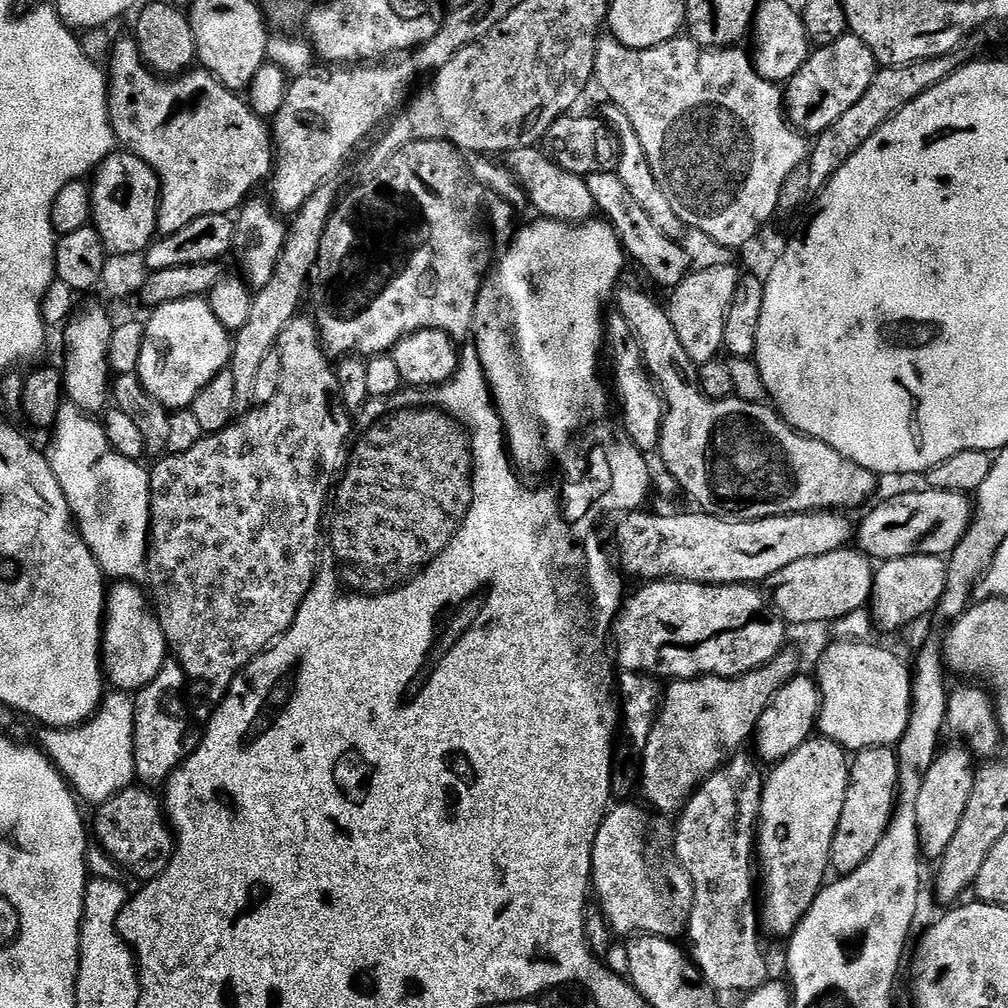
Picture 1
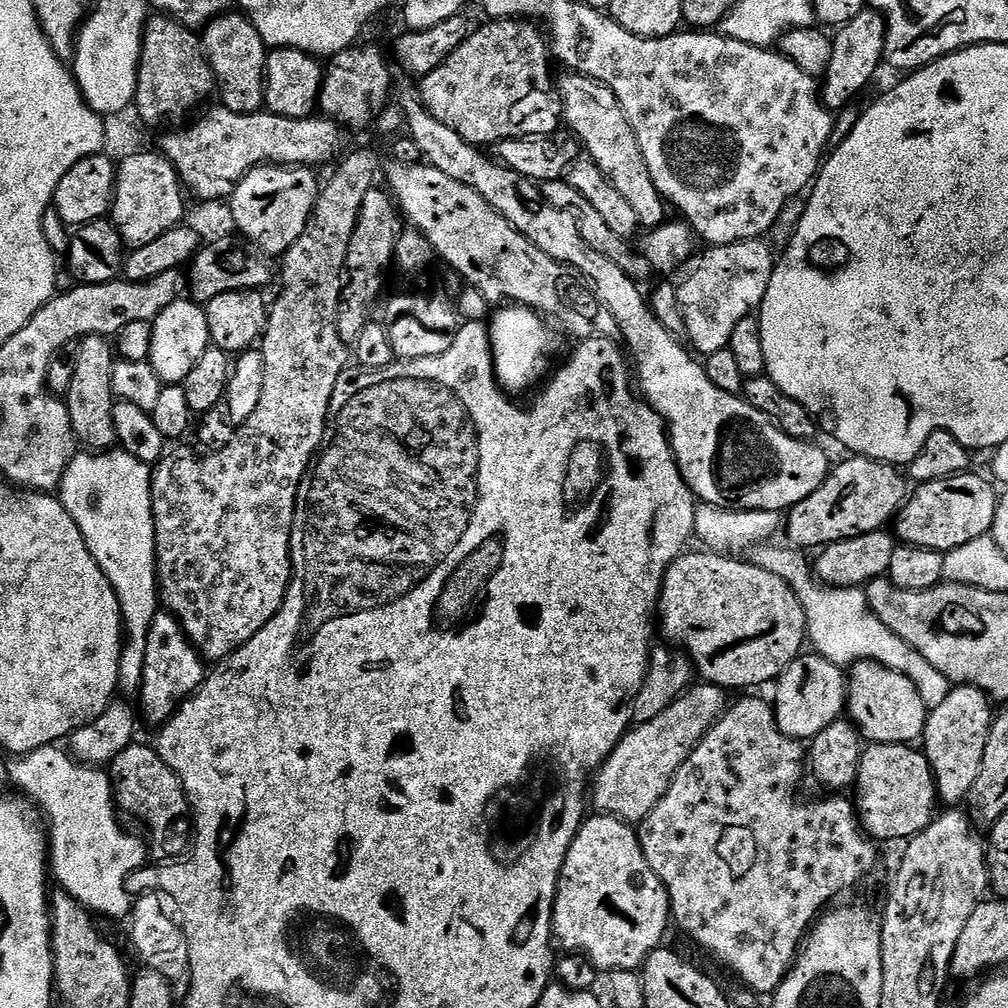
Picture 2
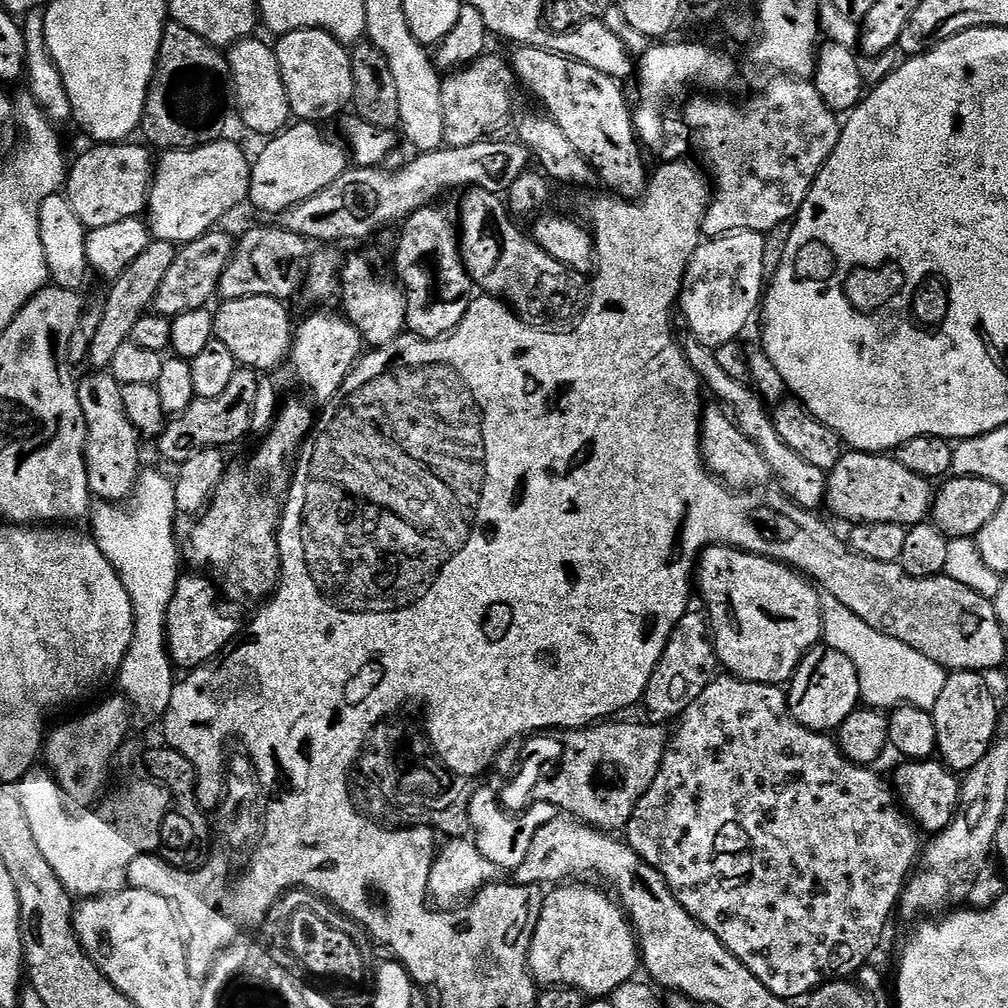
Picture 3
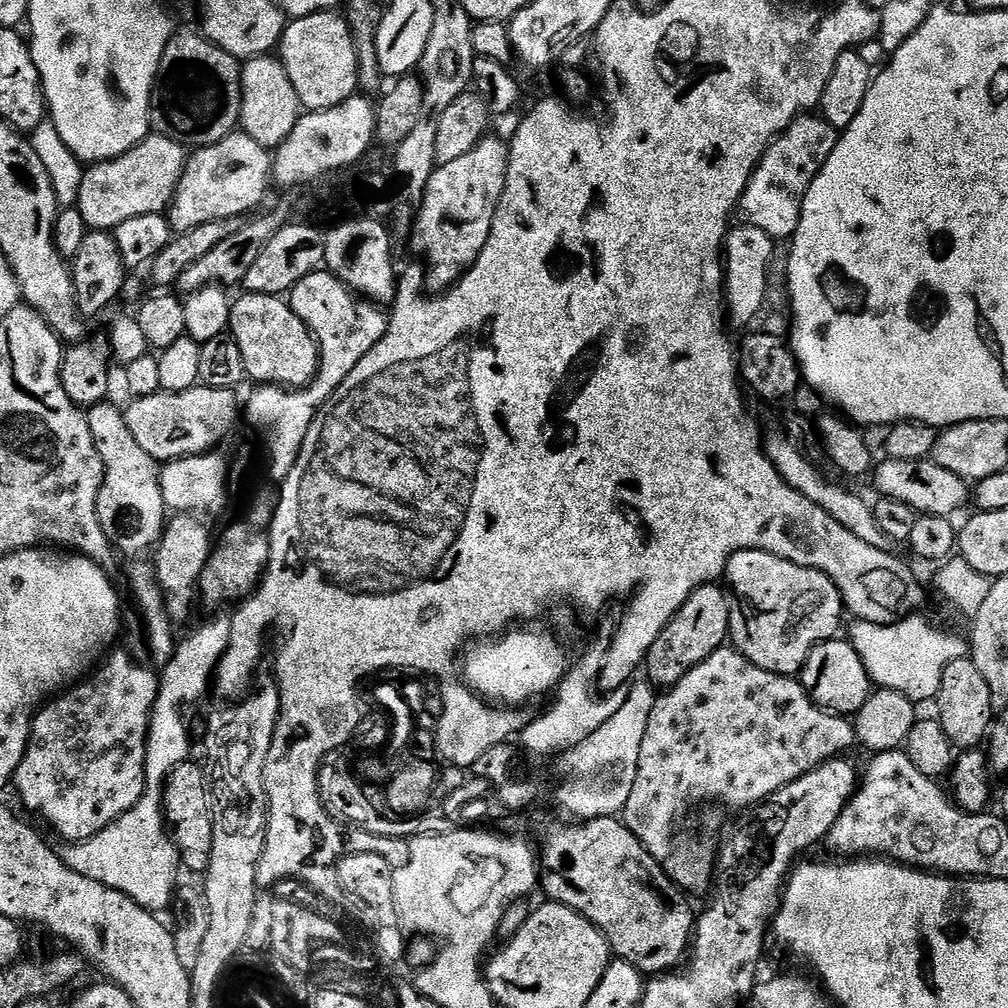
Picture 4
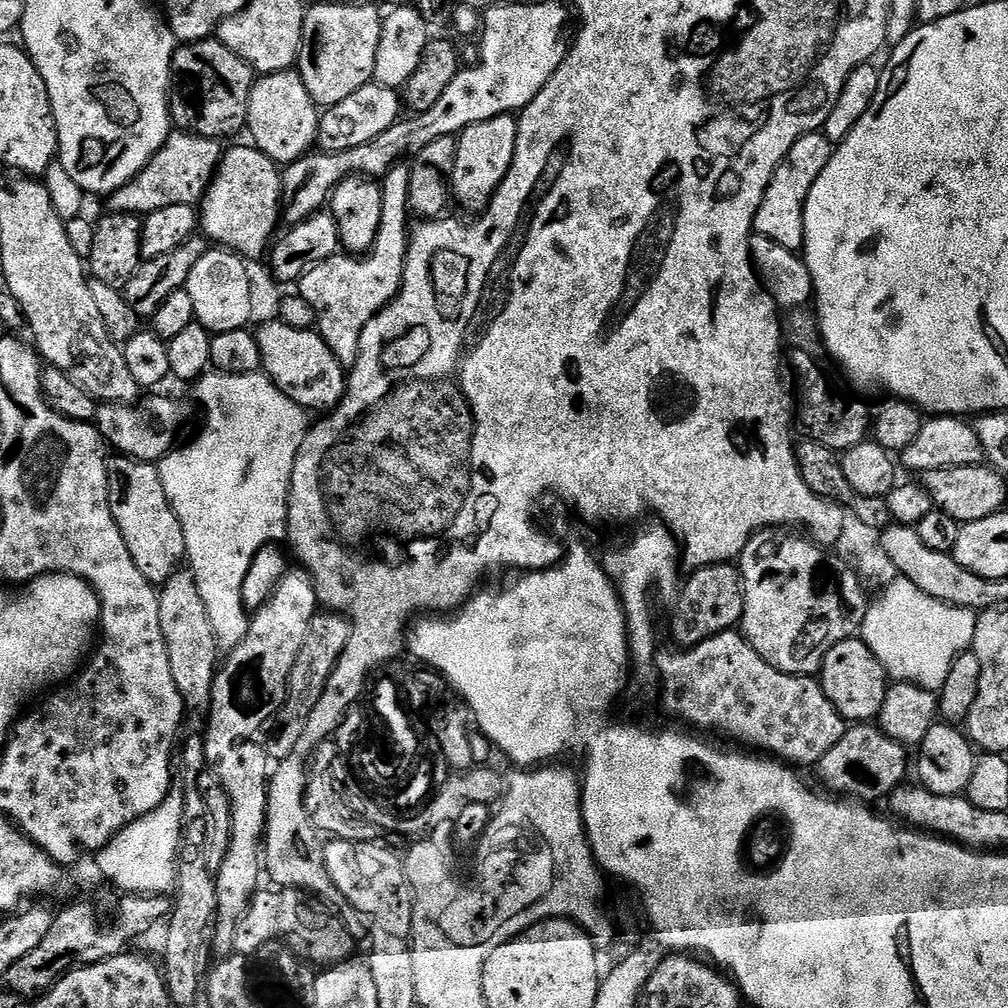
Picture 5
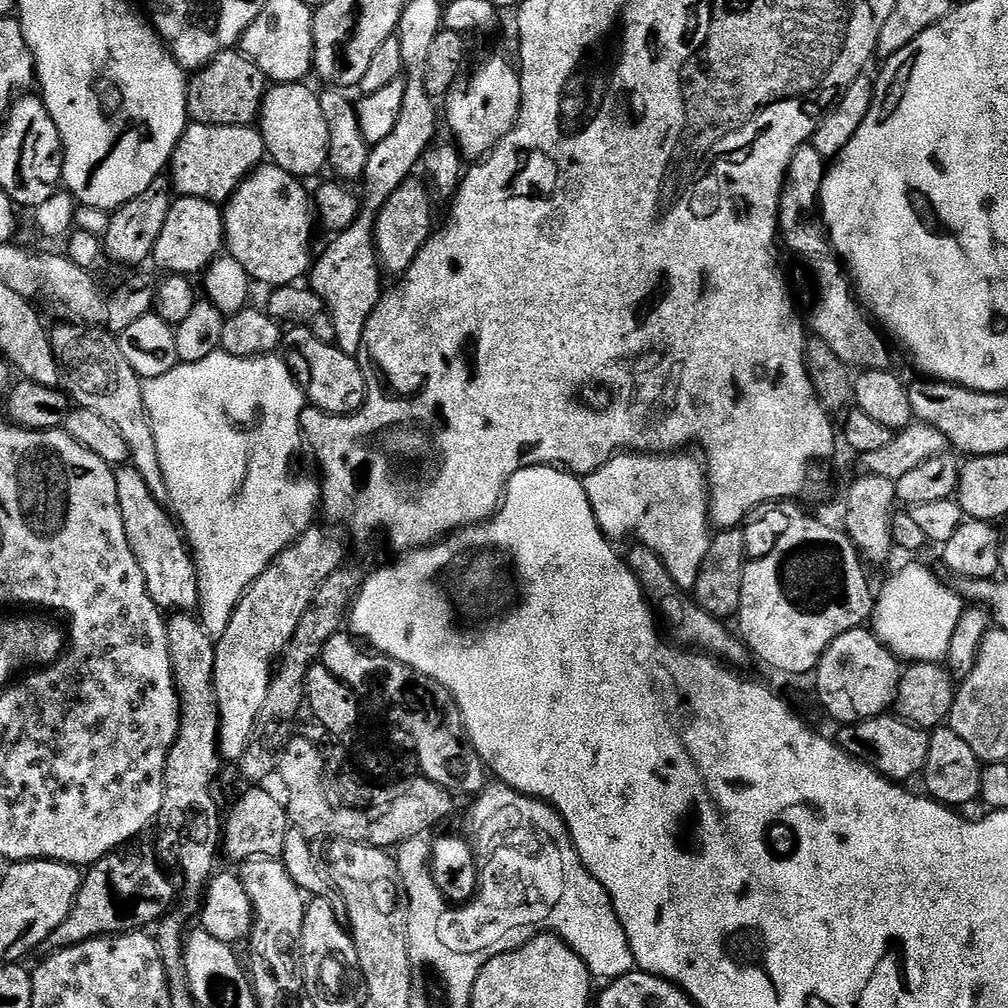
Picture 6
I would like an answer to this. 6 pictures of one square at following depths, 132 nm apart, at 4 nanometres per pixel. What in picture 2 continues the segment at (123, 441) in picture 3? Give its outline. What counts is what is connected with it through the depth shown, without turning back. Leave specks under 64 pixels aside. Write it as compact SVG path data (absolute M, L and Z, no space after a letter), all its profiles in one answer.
M85 336L80 340L78 367L66 403L79 443L92 450L111 449L118 440L112 413L112 379L117 359L111 339L103 336Z

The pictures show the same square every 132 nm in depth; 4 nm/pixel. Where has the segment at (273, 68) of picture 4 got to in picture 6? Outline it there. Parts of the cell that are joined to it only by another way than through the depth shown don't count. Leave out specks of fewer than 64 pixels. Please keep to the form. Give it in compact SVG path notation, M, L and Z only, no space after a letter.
M307 83L278 84L269 87L264 94L264 105L260 108L258 127L264 139L264 150L267 159L286 170L297 178L304 176L316 176L320 171L325 171L328 163L328 131L326 130L326 118L322 118L322 106L320 97L314 91L308 89Z

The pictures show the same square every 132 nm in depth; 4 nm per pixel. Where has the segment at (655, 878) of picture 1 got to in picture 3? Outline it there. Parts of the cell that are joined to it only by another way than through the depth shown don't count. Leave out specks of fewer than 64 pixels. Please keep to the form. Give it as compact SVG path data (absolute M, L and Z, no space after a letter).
M565 882L545 895L540 921L530 942L528 970L537 985L577 988L588 998L608 998L614 990L618 990L618 986L637 975L642 961L636 933L632 931L632 921L624 909L603 887L591 888L588 884L591 883Z

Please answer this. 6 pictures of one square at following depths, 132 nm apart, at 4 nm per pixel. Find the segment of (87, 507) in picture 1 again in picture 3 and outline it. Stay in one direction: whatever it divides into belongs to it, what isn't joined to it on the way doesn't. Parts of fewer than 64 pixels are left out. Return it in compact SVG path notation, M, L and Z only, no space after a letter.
M144 470L127 500L97 503L90 516L92 539L102 554L106 554L118 578L122 578L126 594L130 594L134 634L118 673L119 691L128 701L135 719L137 716L144 724L159 725L163 721L174 687L174 665L168 657L166 638L166 610L182 575L182 548L176 545L174 532L177 514L175 483L160 472Z

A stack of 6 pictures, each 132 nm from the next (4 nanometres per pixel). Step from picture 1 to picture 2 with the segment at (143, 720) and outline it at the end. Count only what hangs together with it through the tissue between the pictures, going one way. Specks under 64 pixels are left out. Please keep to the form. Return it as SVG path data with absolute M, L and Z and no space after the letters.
M167 610L157 611L156 617L154 618L154 622L150 626L150 634L146 640L146 662L144 663L144 673L142 674L142 682L140 683L140 691L138 693L138 699L140 699L140 708L139 711L142 713L144 711L144 716L149 720L150 723L156 724L155 726L163 726L168 723L169 718L175 714L178 705L187 700L192 693L196 692L201 684L204 682L204 677L206 675L206 661L203 656L200 655L199 652L196 651L196 648L192 643L188 641L188 635L182 630L182 626L178 621L174 619L172 613Z

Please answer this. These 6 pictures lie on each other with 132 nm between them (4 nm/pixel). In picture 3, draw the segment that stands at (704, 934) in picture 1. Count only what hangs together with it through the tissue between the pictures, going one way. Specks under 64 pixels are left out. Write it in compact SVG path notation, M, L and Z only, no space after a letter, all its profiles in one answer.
M717 675L702 695L694 698L678 721L680 729L671 733L668 748L664 751L662 766L646 794L638 802L626 829L626 843L645 860L651 868L656 868L667 882L669 890L682 902L686 914L690 914L770 994L789 1002L807 997L820 987L822 981L855 977L855 972L871 958L876 947L884 940L888 919L897 911L900 896L908 877L912 875L922 856L921 833L917 825L902 811L893 785L888 784L872 766L855 764L842 754L839 743L831 735L815 732L794 718L788 709L788 693L775 684L759 684L739 680L737 676Z

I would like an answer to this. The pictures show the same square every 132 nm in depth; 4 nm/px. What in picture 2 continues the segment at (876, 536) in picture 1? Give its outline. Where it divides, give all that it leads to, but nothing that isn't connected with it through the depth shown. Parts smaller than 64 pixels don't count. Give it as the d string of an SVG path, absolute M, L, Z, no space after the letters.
M969 470L961 476L919 485L894 517L895 539L901 545L913 544L916 548L945 553L958 546L966 546L966 542L974 542L974 538L989 535L996 513L998 492L974 473Z

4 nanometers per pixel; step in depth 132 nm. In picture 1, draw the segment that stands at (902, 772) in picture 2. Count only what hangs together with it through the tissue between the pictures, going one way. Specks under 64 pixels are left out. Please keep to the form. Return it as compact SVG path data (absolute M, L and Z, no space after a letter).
M867 748L855 753L850 764L850 786L846 790L846 806L838 818L838 830L832 843L831 867L840 876L850 874L874 854L874 846L888 829L892 810L896 807L896 787L900 781L900 762L895 751L887 748Z

